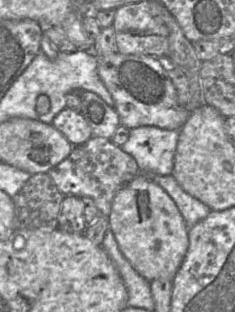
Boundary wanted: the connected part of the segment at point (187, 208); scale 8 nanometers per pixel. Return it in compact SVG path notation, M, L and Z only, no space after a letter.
M150 175L174 200L188 228L205 219L212 211L206 204L187 193L173 175Z

